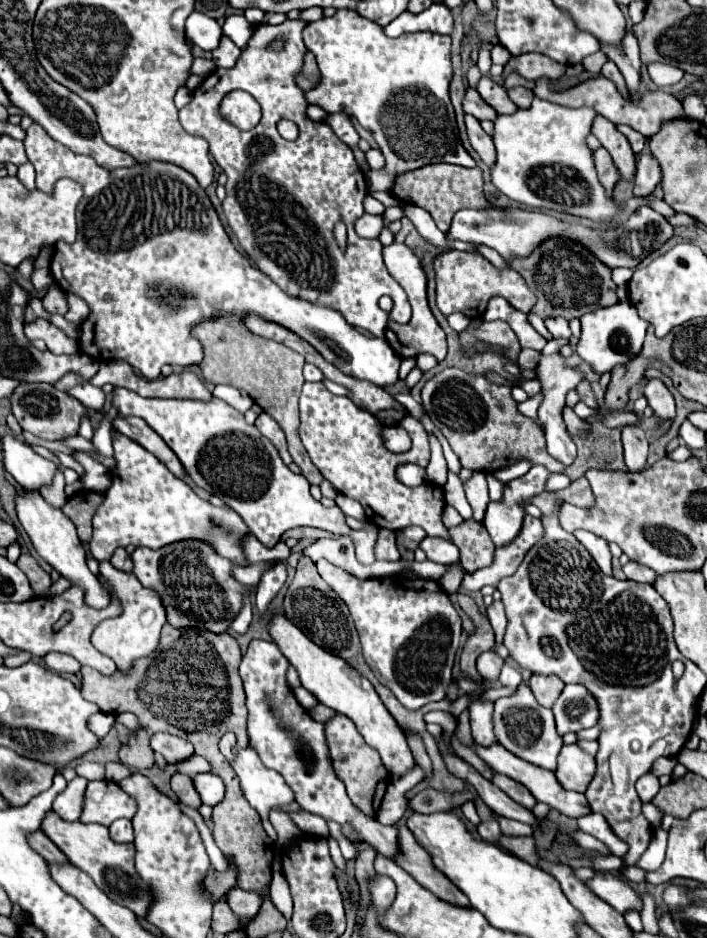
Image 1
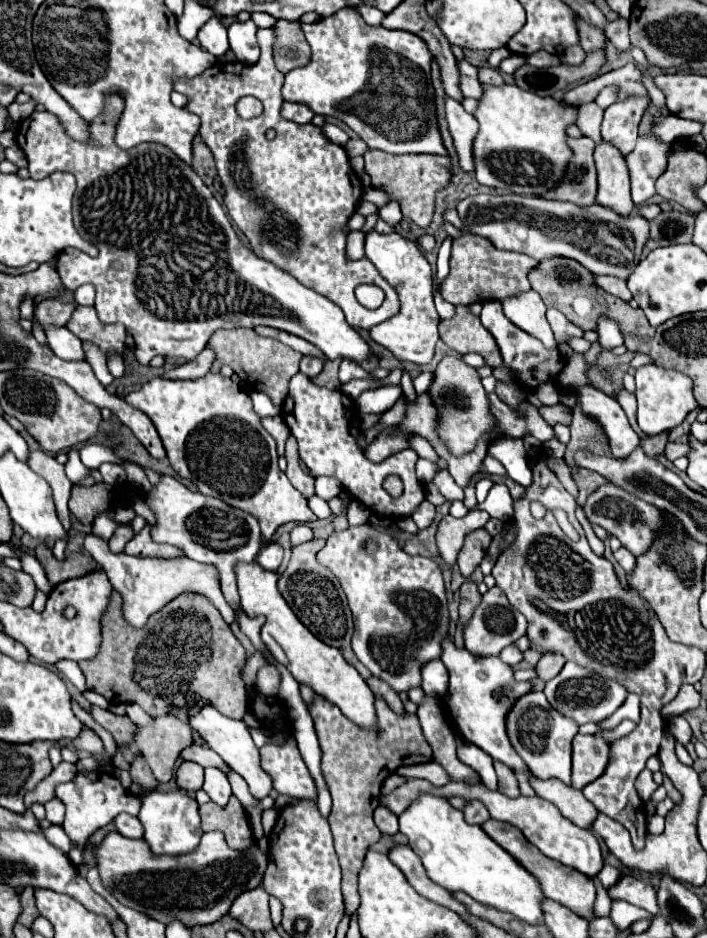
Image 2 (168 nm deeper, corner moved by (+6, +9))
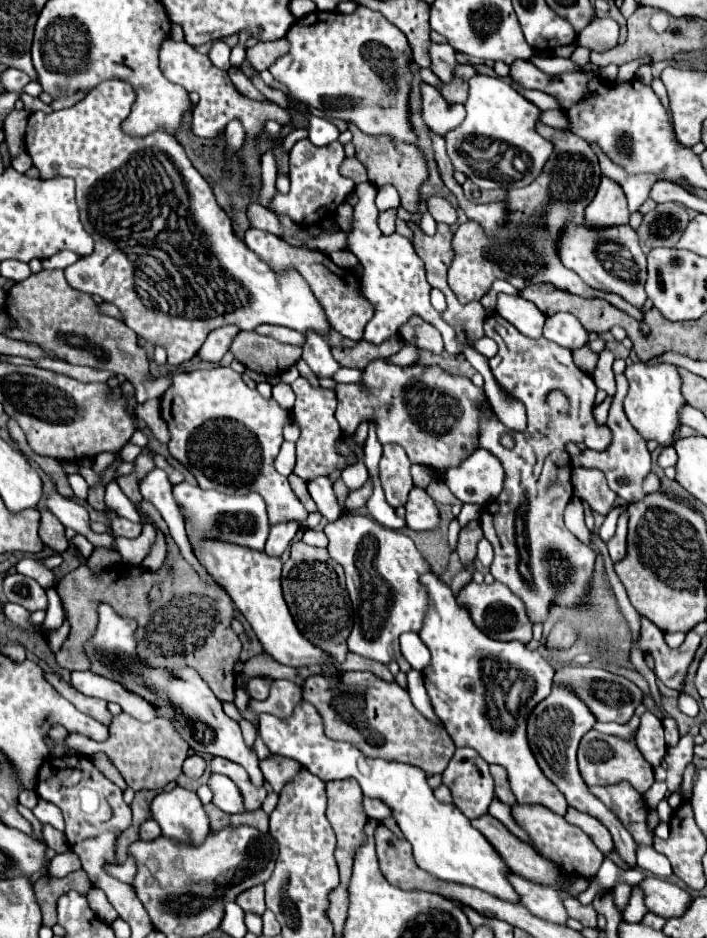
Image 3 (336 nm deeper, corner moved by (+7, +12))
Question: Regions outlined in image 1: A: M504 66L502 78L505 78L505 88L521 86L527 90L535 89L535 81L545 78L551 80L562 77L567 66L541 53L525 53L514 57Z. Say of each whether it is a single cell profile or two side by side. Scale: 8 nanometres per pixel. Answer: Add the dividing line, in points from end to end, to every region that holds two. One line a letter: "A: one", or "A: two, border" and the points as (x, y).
A: two, border (505, 78), (514, 71), (534, 82)

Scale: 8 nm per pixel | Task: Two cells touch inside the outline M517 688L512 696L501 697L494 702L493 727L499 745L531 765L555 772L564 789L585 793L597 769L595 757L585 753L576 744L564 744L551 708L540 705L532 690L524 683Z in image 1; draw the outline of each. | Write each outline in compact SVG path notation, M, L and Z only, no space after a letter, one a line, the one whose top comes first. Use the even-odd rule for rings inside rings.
M524 683L517 688L512 696L501 697L494 702L493 727L499 745L531 765L556 772L557 757L565 744L563 736L558 734L553 711L540 705Z
M565 744L557 757L555 774L564 789L583 794L594 778L596 769L595 757L576 744Z

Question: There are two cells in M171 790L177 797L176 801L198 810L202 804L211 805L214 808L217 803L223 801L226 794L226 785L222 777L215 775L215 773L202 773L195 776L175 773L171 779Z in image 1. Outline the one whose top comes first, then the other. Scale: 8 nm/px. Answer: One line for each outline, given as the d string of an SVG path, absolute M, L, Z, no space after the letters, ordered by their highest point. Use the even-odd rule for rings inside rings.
M175 773L171 779L171 790L177 797L176 801L187 805L189 808L198 810L203 804L200 794L194 787L193 776Z
M215 773L198 774L193 776L193 782L203 804L214 808L217 803L224 800L226 785L219 775Z

